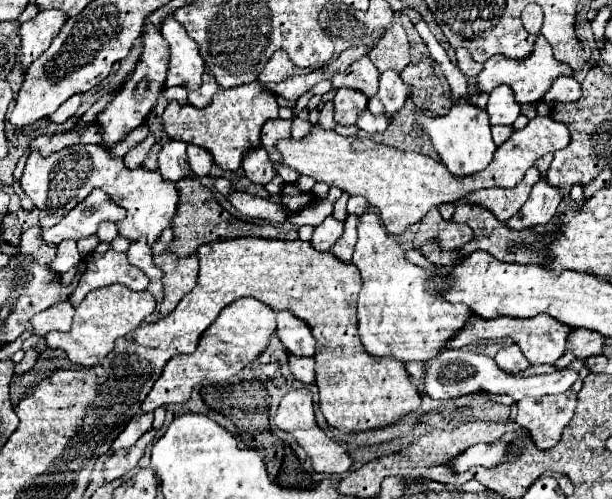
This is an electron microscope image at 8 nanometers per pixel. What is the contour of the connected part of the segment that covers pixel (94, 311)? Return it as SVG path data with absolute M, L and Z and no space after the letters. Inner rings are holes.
M122 285L94 289L76 307L72 329L68 333L52 331L50 335L46 335L46 343L52 349L66 351L72 363L82 367L94 367L114 349L114 341L118 337L124 337L130 331L134 331L144 321L144 317L148 317L154 311L154 305L156 301L148 291L132 291Z

